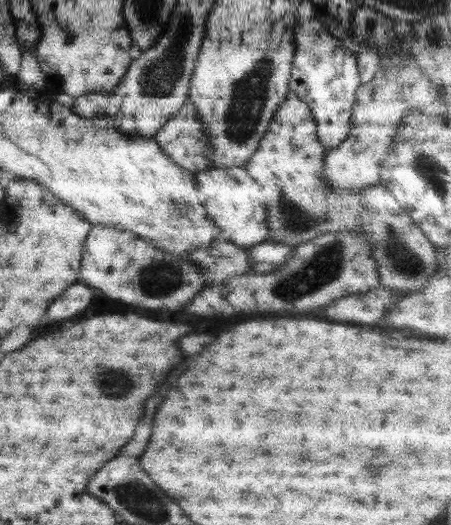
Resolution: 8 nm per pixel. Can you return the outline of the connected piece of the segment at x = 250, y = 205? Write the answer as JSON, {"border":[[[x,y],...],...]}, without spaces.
{"border":[[[243,166],[209,168],[195,172],[194,178],[209,221],[218,229],[223,241],[243,249],[253,248],[253,245],[267,241],[266,207],[259,197],[258,185]]]}

